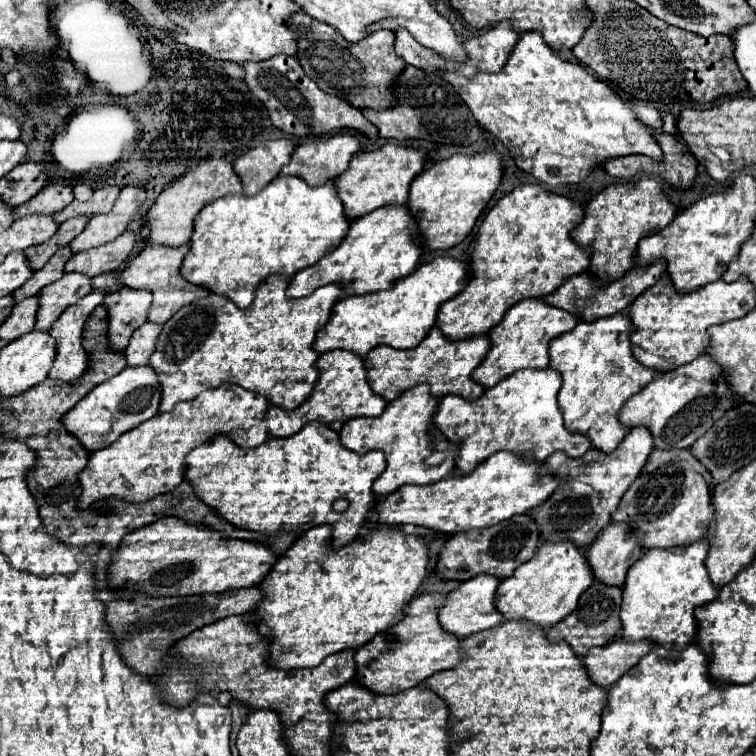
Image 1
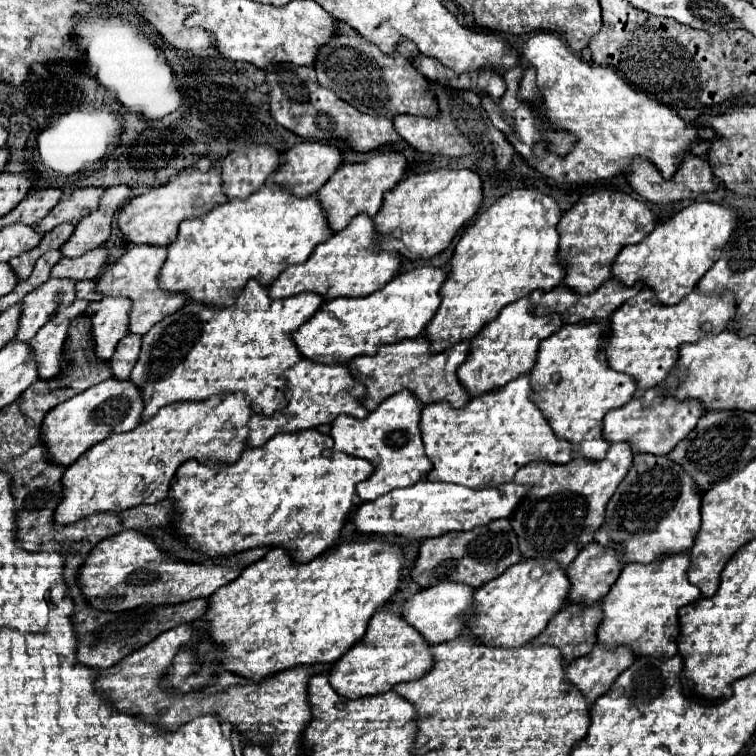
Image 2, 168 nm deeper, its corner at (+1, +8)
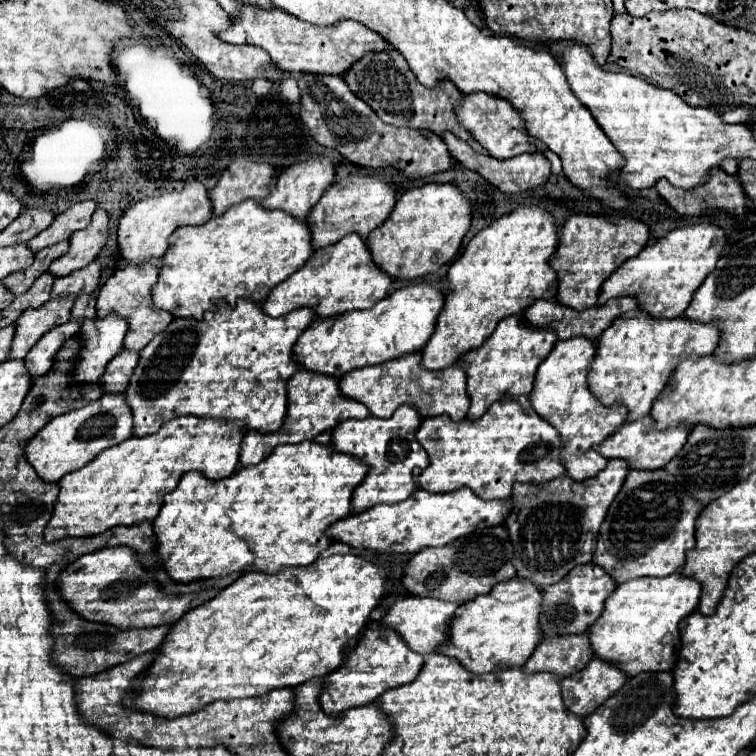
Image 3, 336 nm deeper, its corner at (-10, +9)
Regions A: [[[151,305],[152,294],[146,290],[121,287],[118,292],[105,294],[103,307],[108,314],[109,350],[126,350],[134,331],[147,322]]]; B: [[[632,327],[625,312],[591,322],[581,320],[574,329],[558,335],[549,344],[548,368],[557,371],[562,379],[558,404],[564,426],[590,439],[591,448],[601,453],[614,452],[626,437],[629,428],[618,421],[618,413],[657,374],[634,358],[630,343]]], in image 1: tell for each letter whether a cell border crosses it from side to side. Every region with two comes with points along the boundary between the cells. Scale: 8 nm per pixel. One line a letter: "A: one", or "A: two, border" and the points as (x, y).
A: one
B: one

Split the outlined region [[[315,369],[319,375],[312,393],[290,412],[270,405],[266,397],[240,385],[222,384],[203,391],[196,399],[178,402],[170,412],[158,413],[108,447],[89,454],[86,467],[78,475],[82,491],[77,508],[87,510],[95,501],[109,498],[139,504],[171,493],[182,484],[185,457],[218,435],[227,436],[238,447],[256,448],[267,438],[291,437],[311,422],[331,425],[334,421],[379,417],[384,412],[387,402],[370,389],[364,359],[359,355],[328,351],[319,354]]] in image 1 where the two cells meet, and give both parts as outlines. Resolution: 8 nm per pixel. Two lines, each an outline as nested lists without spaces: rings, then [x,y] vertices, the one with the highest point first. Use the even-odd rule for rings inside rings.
[[[335,350],[319,354],[315,363],[318,369],[318,380],[306,401],[290,412],[271,404],[266,412],[264,428],[269,438],[291,437],[311,422],[331,425],[334,421],[349,421],[358,417],[379,417],[386,408],[386,401],[370,389],[367,381],[367,369],[364,359],[351,351]]]
[[[231,384],[207,389],[191,401],[178,402],[170,412],[158,413],[108,447],[89,454],[86,467],[78,475],[82,491],[77,508],[87,510],[95,501],[109,498],[139,504],[171,493],[182,484],[185,457],[218,435],[227,436],[238,447],[262,445],[269,438],[264,428],[269,406],[266,397]]]

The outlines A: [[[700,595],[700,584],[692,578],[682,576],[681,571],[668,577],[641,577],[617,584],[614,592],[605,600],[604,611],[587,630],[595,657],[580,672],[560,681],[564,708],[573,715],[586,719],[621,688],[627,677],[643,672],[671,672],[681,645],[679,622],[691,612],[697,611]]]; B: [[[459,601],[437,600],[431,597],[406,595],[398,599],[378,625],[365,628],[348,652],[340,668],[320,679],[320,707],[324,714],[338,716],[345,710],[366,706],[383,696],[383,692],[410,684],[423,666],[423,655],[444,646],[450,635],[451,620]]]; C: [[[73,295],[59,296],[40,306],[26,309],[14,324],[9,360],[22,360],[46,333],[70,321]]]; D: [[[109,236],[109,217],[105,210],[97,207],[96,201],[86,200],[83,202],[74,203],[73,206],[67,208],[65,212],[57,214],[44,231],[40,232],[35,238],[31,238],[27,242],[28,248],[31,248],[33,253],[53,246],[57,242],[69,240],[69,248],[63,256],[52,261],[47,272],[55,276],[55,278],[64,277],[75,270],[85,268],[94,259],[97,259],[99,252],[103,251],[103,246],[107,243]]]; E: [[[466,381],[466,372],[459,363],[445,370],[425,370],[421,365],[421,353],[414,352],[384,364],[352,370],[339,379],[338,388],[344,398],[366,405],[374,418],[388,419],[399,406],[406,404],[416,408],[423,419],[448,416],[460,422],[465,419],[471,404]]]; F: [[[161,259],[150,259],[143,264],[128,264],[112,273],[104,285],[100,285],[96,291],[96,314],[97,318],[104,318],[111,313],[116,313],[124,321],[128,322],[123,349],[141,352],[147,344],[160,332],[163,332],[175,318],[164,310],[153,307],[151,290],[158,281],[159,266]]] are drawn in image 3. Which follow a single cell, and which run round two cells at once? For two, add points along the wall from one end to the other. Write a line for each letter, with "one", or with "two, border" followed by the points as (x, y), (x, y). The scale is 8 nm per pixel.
A: two, border (594, 657), (611, 662), (619, 667), (627, 676)
B: two, border (377, 625), (382, 625), (395, 631), (412, 650), (422, 655)
C: one
D: two, border (97, 207), (91, 215), (89, 222), (81, 229), (76, 229), (69, 236), (69, 239)
E: one
F: one

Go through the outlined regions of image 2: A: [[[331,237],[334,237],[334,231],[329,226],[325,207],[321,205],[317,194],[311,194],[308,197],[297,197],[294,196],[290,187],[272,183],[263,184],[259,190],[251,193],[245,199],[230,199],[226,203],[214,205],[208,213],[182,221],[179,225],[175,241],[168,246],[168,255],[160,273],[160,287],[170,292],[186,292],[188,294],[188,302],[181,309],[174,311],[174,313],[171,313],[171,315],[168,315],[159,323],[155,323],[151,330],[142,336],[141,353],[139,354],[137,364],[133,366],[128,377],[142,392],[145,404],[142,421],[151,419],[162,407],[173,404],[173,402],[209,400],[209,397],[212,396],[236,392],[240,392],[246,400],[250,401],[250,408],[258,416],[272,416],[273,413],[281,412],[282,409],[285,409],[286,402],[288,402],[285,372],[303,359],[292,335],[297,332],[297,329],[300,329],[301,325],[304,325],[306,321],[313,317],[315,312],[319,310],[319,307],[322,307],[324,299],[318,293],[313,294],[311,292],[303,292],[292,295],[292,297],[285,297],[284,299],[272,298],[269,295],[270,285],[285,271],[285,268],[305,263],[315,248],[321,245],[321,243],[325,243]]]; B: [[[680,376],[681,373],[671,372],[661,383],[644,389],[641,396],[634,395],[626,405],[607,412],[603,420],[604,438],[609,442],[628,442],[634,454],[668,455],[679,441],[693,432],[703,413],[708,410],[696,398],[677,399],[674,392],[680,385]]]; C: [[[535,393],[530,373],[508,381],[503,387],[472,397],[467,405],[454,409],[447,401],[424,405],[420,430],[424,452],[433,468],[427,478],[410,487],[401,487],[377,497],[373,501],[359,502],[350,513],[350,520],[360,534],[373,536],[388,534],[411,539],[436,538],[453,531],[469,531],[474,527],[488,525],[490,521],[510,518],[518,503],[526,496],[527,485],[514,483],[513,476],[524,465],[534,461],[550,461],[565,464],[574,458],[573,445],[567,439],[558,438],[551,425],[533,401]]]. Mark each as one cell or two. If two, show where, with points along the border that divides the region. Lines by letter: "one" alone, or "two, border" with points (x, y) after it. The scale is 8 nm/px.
A: two, border (269, 287), (252, 278), (237, 294), (236, 299), (224, 306), (199, 300), (188, 300)
B: one
C: two, border (426, 479), (454, 482), (472, 488), (481, 487), (489, 483), (511, 481)

